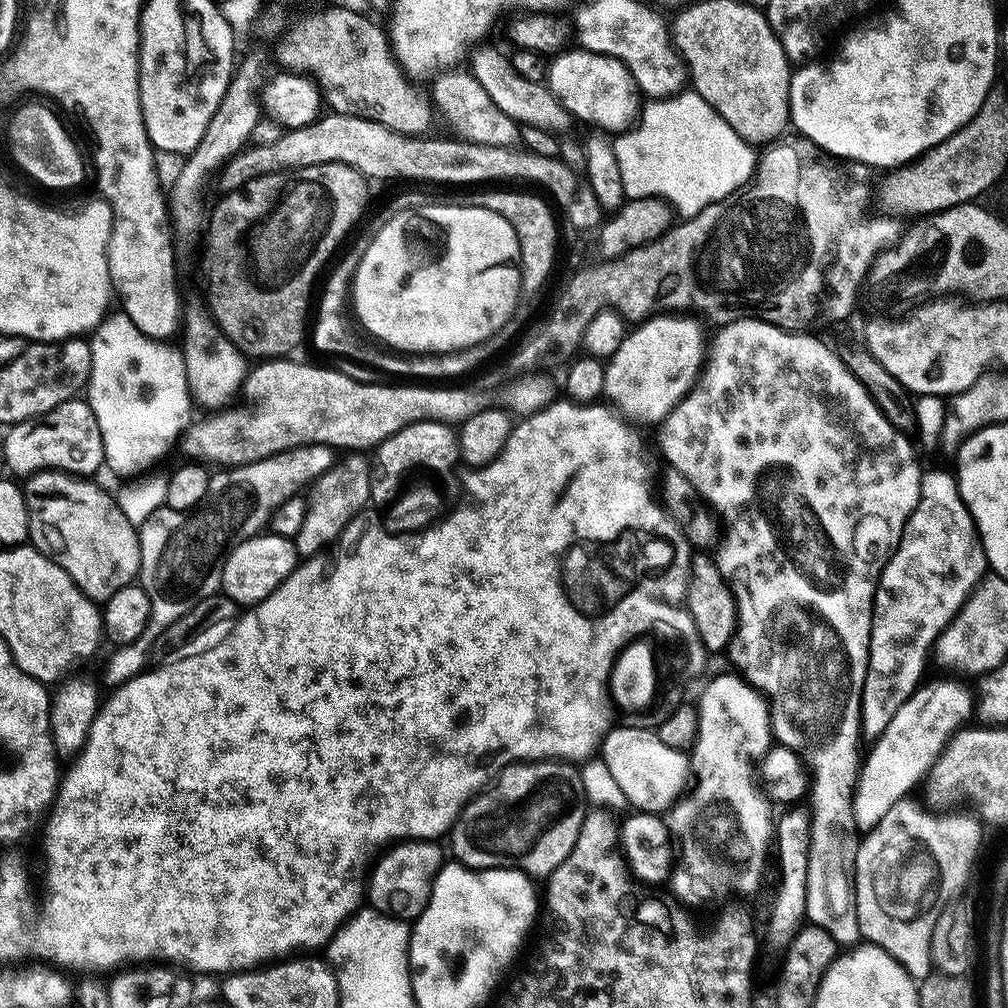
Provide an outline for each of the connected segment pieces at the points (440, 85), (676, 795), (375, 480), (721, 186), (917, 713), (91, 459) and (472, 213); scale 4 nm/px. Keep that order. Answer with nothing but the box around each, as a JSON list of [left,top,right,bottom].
[[431,70,520,148],[602,726,690,813],[370,420,460,505],[611,90,758,218],[853,680,972,833],[4,398,104,478],[350,202,521,353]]

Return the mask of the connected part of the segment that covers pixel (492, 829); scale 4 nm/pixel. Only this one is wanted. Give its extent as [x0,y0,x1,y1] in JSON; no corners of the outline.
[450,760,586,878]

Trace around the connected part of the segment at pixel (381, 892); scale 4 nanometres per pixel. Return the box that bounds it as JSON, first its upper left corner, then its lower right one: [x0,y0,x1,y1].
[367,840,446,922]

